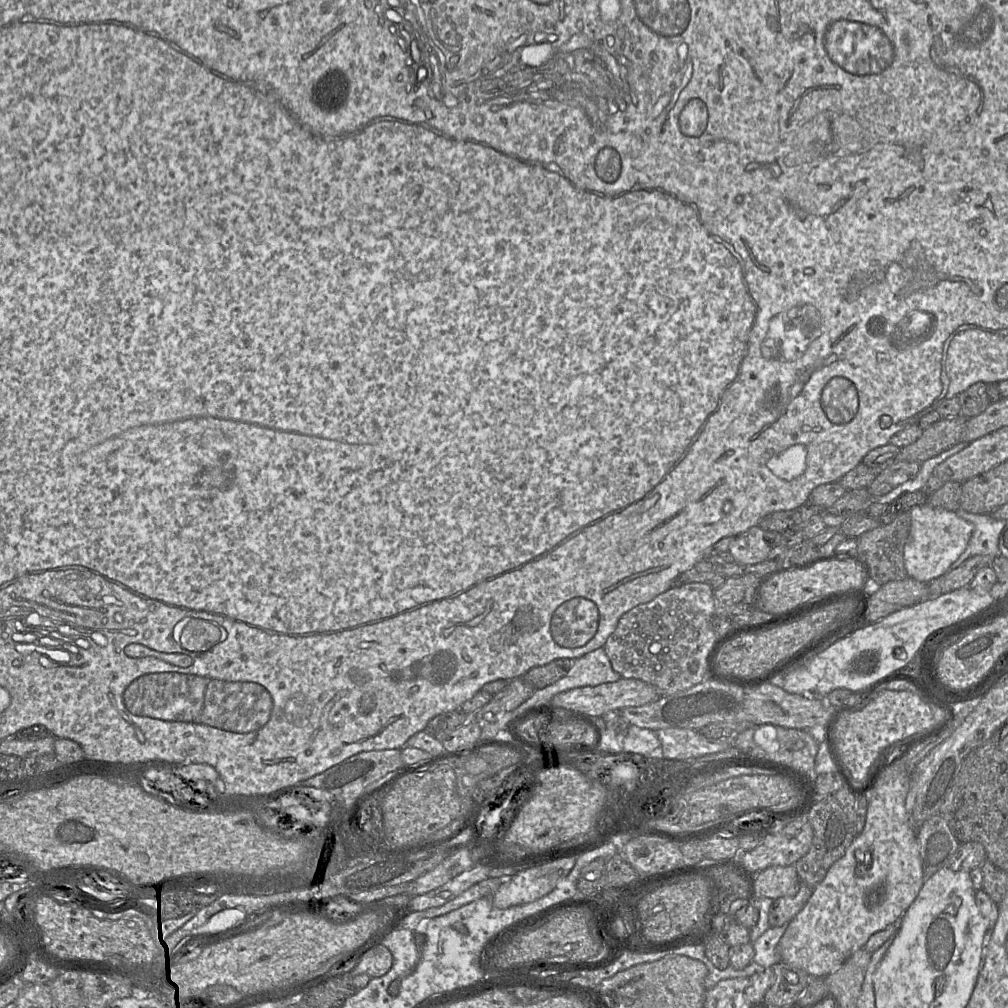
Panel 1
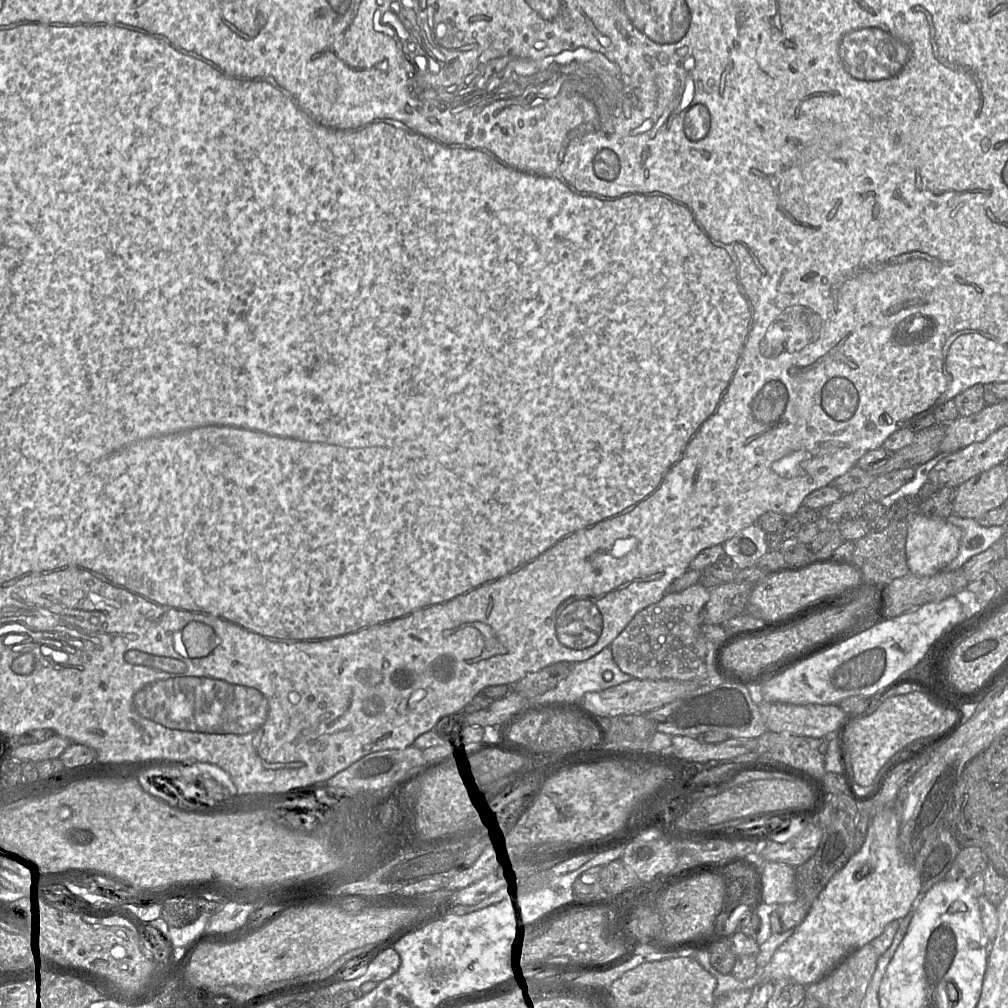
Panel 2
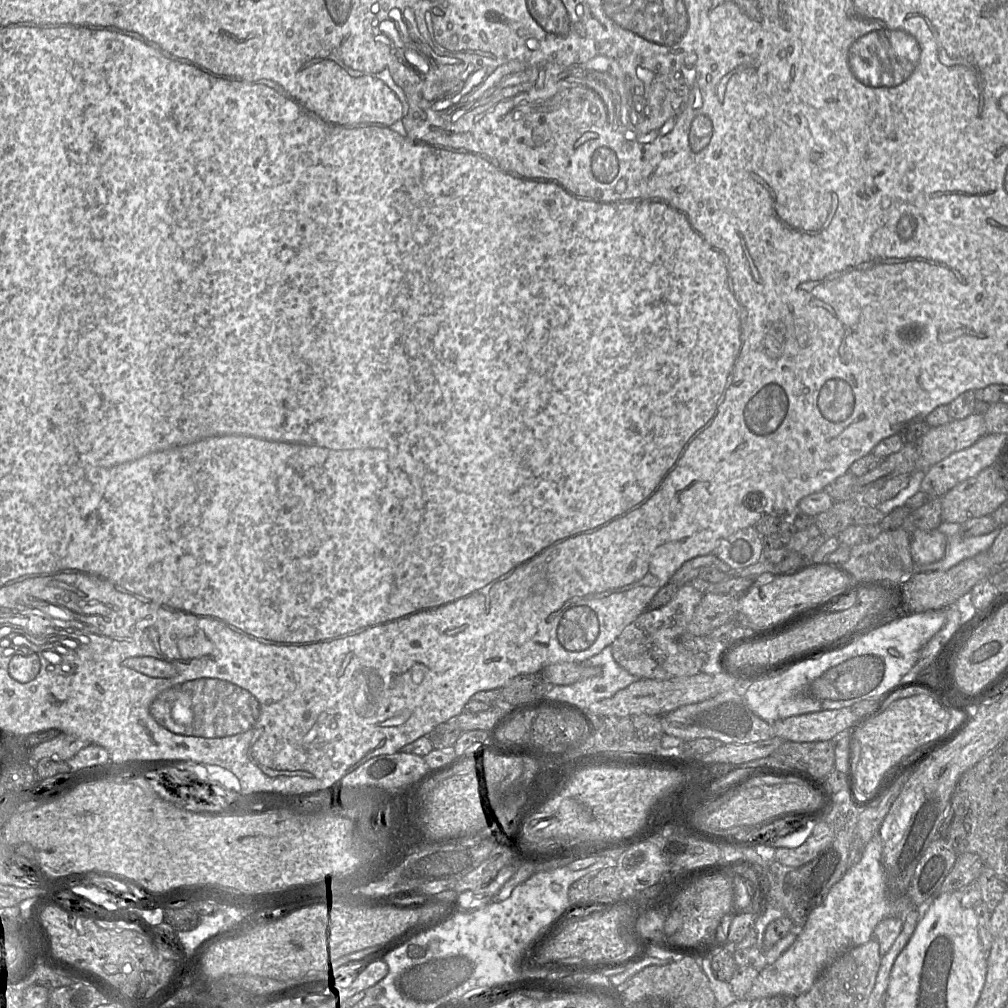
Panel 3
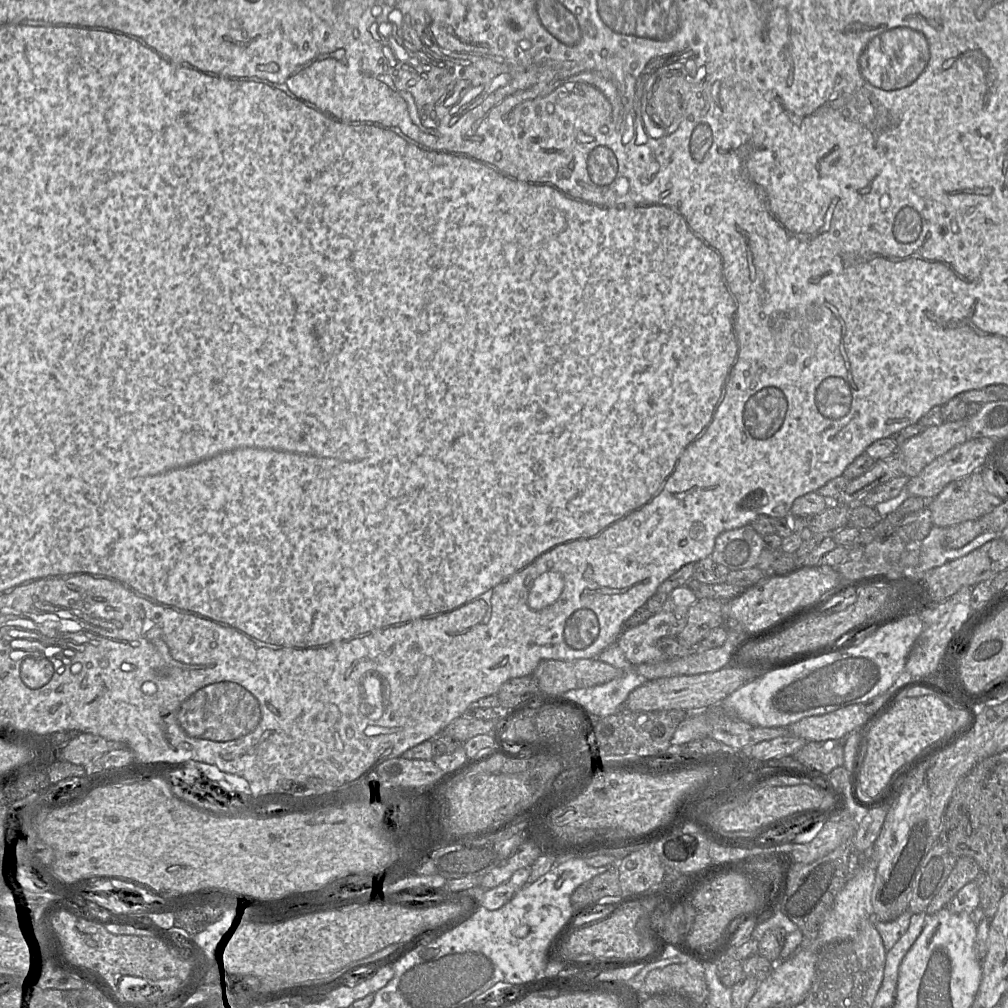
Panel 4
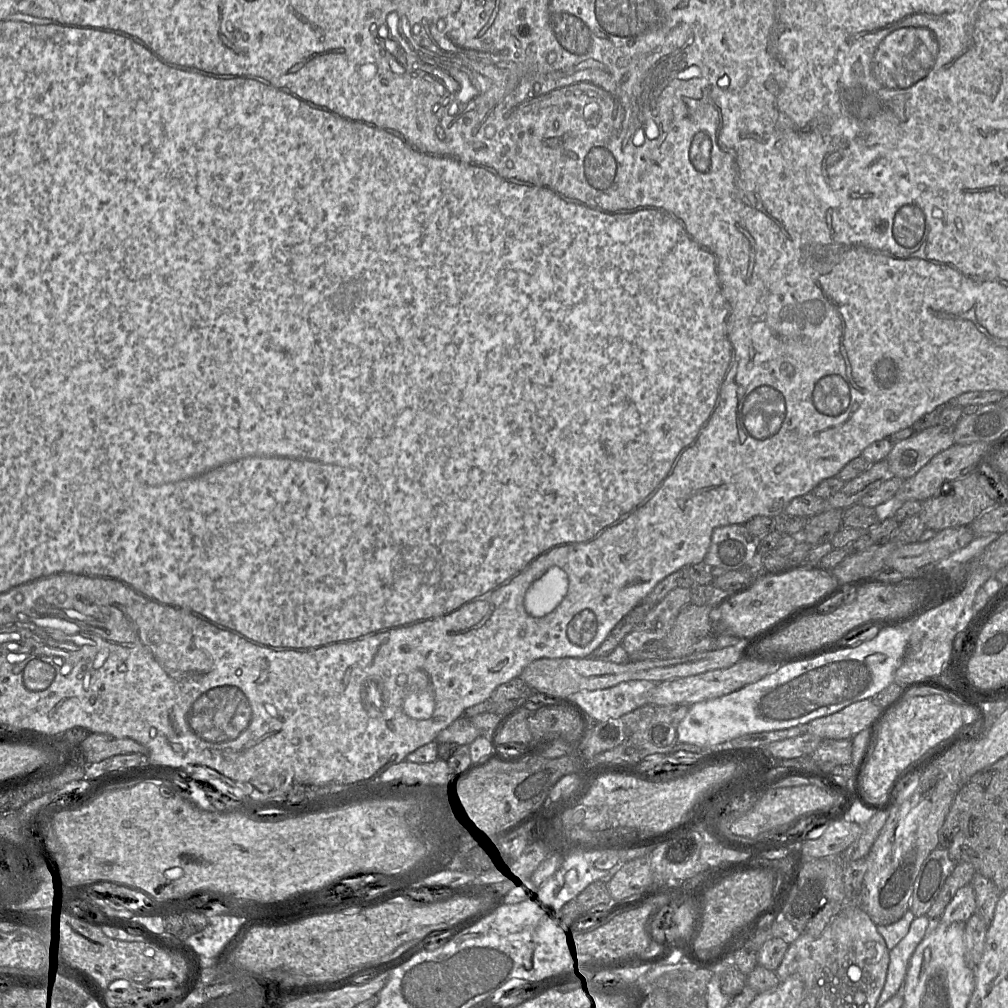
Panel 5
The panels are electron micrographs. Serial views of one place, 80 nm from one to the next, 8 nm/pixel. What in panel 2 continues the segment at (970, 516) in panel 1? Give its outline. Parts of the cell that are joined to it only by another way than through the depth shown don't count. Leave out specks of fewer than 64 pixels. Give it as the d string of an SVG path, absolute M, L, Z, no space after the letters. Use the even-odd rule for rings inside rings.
M951 514L947 521L962 530L962 538L957 556L942 571L961 569L971 557L986 551L1000 540L1004 533L1003 526L981 526L974 518Z

